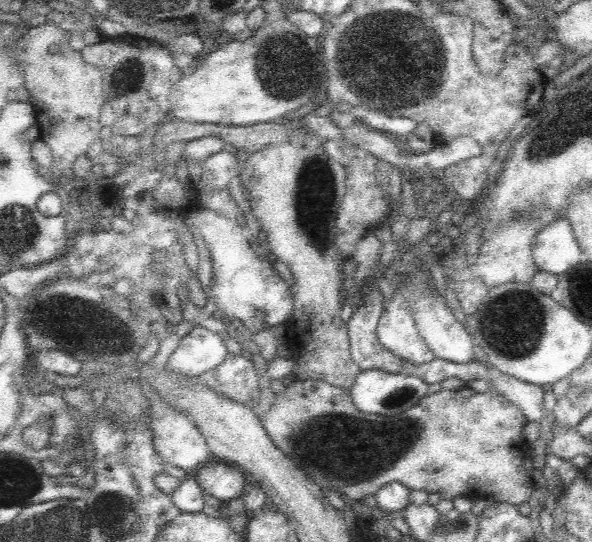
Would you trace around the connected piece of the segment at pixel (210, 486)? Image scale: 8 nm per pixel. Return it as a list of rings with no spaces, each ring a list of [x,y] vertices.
[[[206,463],[194,475],[204,495],[212,495],[219,501],[241,497],[248,476],[232,463]]]

